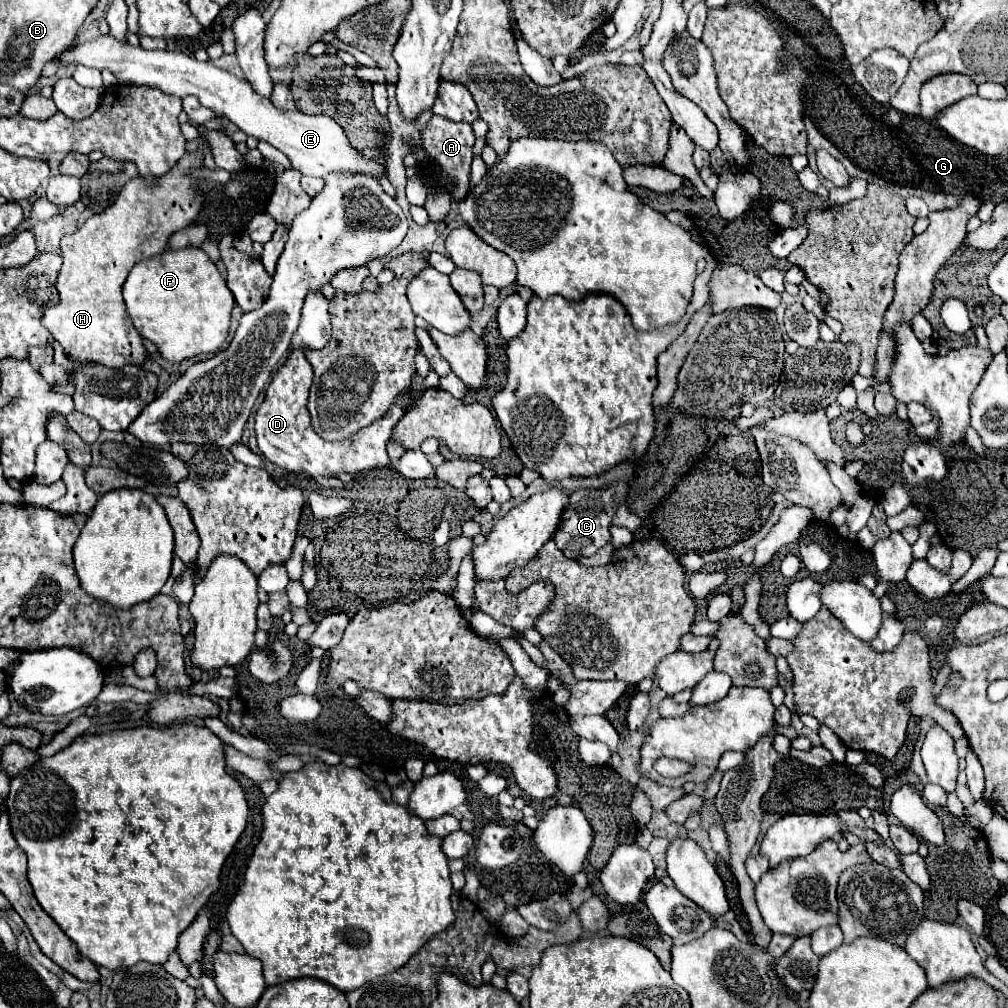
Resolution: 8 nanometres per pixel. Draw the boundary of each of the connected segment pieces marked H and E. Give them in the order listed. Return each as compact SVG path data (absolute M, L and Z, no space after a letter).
M187 152L163 178L133 178L123 186L115 204L91 216L73 234L63 236L63 264L57 278L59 304L49 308L41 320L51 338L79 364L103 364L107 368L145 364L147 352L127 316L121 286L135 262L165 252L167 238L175 230L191 226L199 216L203 204L203 196L197 192L199 182L185 176L193 166L201 166L201 156Z
M97 36L95 40L89 40L71 50L65 50L59 56L59 62L63 66L83 64L97 70L109 70L113 72L113 76L117 76L119 84L123 86L159 88L161 92L167 92L179 98L195 96L203 106L211 108L217 116L225 116L227 120L231 120L247 136L255 136L257 140L263 140L271 144L273 148L281 150L291 160L291 166L305 176L323 178L325 174L337 172L337 170L371 174L373 178L377 174L383 174L381 164L377 164L375 160L359 158L359 152L349 146L343 128L333 118L307 116L299 110L287 112L287 110L275 108L271 100L255 94L255 90L251 88L251 84L247 84L245 78L237 78L231 72L217 68L211 60L199 62L193 56L183 52L143 50L139 46L131 46L127 42L115 40L113 36Z

